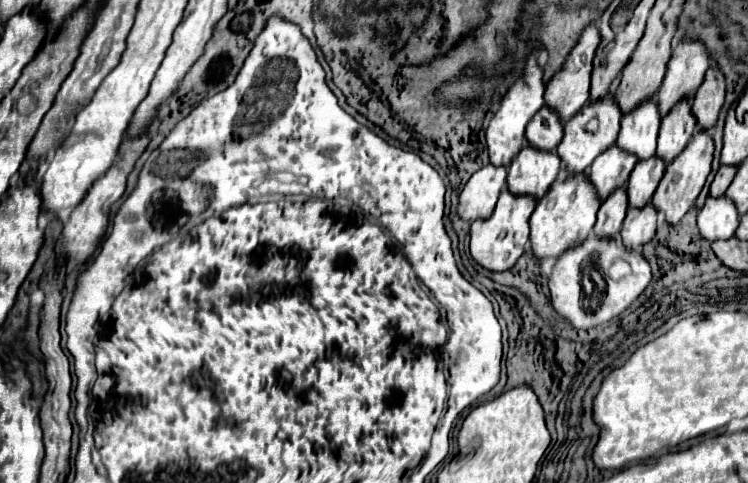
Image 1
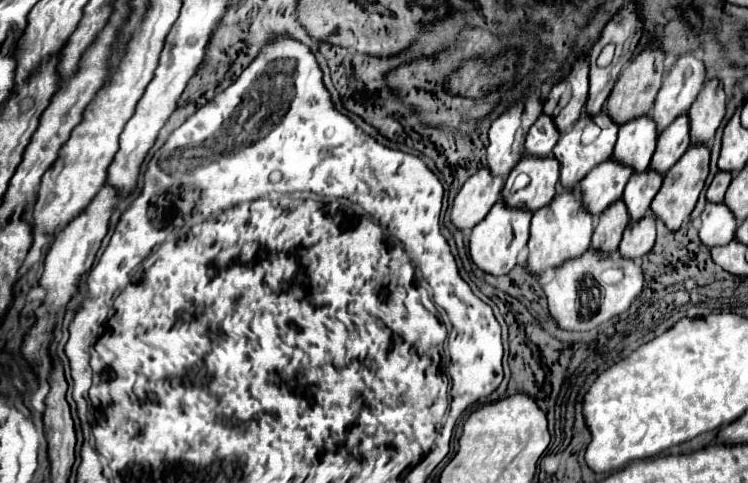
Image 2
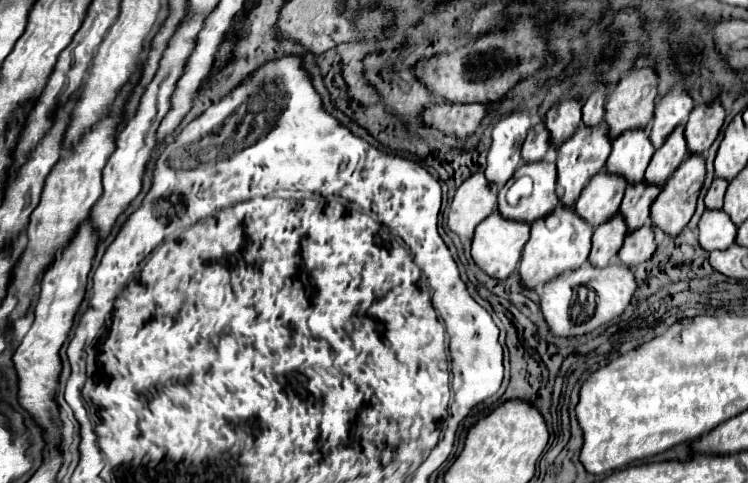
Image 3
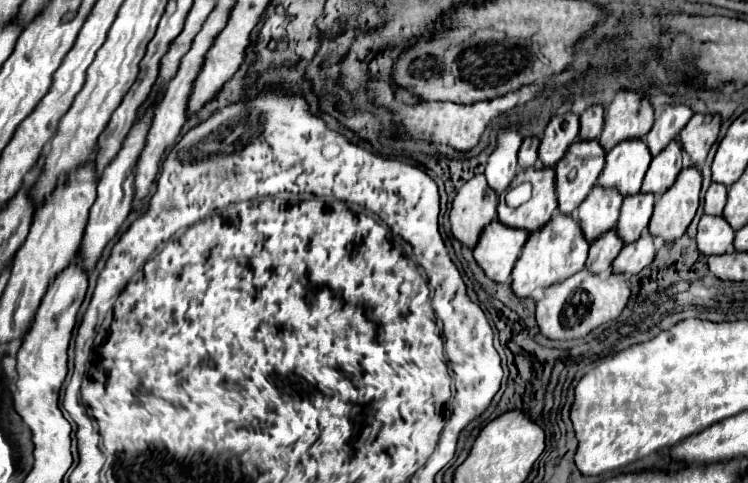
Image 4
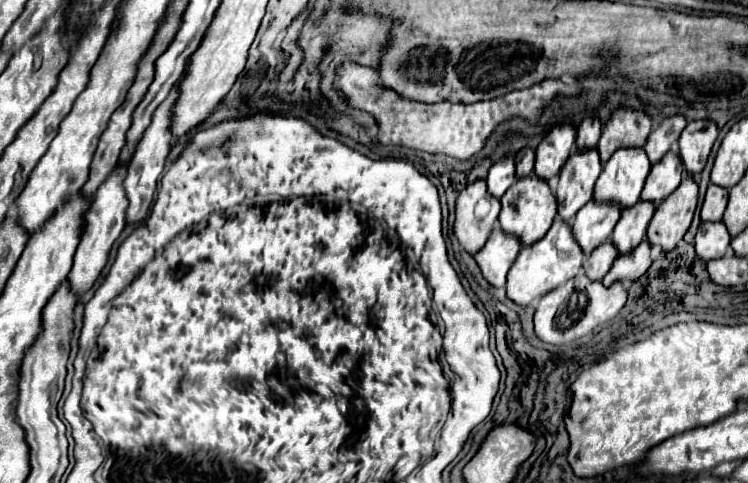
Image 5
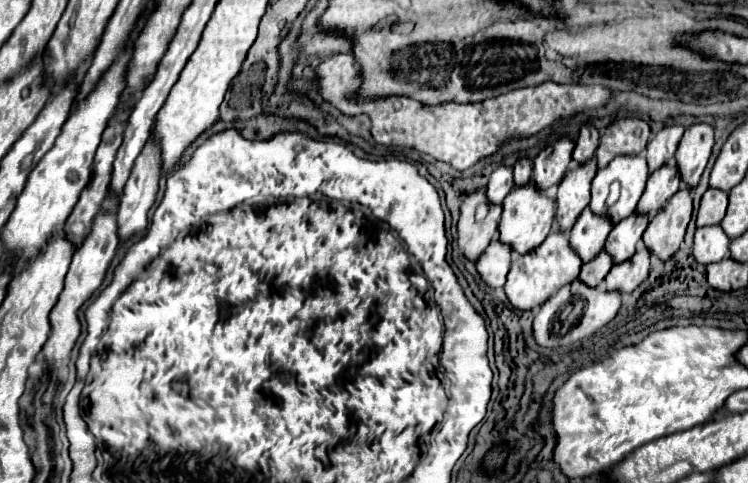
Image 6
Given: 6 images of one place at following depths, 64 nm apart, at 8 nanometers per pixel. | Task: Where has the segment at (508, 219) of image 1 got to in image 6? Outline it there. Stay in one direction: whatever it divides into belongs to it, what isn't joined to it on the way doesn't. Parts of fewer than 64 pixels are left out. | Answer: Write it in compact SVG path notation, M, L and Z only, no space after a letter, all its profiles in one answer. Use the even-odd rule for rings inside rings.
M494 240L484 250L484 256L476 260L476 268L488 286L500 288L506 284L510 262L512 262L512 248L508 248L508 244L500 244L500 240Z

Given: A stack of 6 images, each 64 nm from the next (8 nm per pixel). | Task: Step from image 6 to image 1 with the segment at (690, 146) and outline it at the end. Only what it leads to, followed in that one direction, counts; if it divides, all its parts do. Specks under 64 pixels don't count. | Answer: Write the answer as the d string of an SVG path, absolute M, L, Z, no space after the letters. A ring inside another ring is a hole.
M710 66L704 76L704 84L700 84L692 100L692 112L702 130L710 130L716 124L720 108L724 104L724 92L726 86L724 86L722 70Z

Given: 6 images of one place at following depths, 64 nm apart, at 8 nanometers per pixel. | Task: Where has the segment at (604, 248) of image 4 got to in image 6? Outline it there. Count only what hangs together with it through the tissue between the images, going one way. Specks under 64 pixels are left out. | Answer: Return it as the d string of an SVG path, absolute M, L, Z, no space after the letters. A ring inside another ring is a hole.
M600 252L600 256L596 256L596 260L590 260L588 264L582 264L582 272L580 272L580 280L588 286L600 286L606 278L606 274L612 268L612 256L608 256L608 252Z

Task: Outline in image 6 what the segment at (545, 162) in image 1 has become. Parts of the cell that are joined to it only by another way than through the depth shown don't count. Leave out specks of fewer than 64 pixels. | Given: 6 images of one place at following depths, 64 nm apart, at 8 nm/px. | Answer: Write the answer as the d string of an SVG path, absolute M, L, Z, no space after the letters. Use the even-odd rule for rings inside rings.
M530 182L524 188L514 186L514 190L506 196L502 206L504 206L504 212L500 218L500 240L504 244L510 244L514 248L514 252L524 254L524 252L530 252L544 242L544 238L548 236L548 232L554 224L554 218L556 218L556 202L552 198L542 194Z

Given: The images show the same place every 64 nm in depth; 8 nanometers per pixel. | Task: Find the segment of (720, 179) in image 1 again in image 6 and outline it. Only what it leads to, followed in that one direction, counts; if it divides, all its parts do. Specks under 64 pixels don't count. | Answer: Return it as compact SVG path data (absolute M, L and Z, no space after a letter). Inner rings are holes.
M708 188L706 194L702 196L700 210L698 210L698 226L712 226L720 224L728 206L728 194L716 188Z

